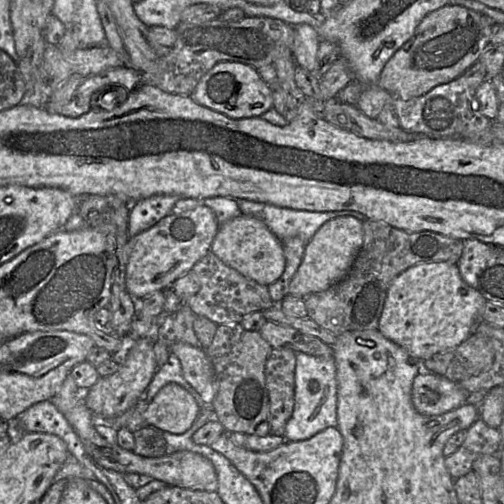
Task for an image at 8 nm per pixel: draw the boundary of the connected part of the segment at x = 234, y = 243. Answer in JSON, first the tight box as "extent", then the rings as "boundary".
{"extent":[211,214,285,286],"boundary":[[[240,214],[219,226],[211,251],[228,267],[255,282],[269,286],[285,269],[281,240],[258,218]]]}

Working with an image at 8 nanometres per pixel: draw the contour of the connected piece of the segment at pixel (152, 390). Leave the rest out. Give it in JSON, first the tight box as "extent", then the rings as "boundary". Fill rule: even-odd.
{"extent":[142,354,208,409],"boundary":[[[171,354],[168,361],[162,367],[158,368],[151,383],[149,384],[142,397],[148,403],[150,403],[155,395],[160,391],[160,389],[162,389],[165,385],[169,383],[176,383],[186,389],[189,393],[191,393],[201,409],[205,406],[208,406],[204,405],[201,397],[185,380],[182,372],[181,362],[174,354]]]}

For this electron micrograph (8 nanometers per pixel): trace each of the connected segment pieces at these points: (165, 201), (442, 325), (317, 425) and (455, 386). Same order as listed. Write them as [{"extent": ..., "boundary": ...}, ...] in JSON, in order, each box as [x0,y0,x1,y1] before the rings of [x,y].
[{"extent":[128,195,182,237],"boundary":[[[154,195],[135,202],[129,210],[128,235],[133,237],[171,214],[173,206],[182,197],[178,195]]]},{"extent":[378,264,487,362],"boundary":[[[416,264],[401,272],[390,284],[378,331],[423,362],[437,353],[460,345],[474,333],[487,300],[461,277],[457,264]]]},{"extent":[283,353,337,442],"boundary":[[[296,353],[295,403],[283,437],[297,442],[310,439],[328,427],[337,427],[337,379],[334,357],[316,357]]]},{"extent":[411,371,469,416],"boundary":[[[421,371],[413,380],[411,401],[417,412],[433,416],[458,408],[469,401],[469,395],[458,382]]]}]

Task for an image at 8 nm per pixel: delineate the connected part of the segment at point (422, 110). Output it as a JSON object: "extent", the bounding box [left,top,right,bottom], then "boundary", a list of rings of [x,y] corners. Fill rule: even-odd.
{"extent":[393,61,492,139],"boundary":[[[477,61],[454,80],[439,84],[419,97],[410,100],[394,97],[393,103],[399,127],[431,138],[466,139],[488,130],[492,120],[480,112],[475,96],[478,86],[485,80],[487,80],[486,69],[481,62]]]}

